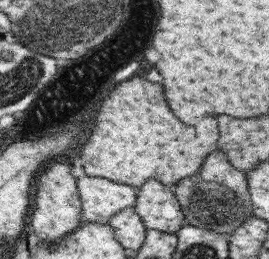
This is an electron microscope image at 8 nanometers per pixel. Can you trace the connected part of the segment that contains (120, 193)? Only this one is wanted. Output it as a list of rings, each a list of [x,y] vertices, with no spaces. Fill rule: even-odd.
[[[84,176],[77,179],[77,188],[80,196],[81,204],[81,217],[84,222],[98,222],[108,224],[107,221],[122,208],[129,208],[135,206],[138,189],[130,184],[116,183],[114,180],[101,178],[98,176]]]

